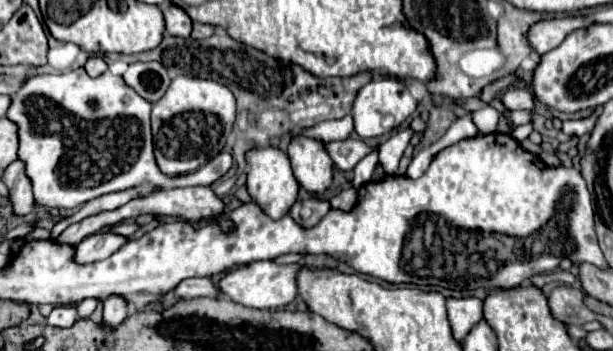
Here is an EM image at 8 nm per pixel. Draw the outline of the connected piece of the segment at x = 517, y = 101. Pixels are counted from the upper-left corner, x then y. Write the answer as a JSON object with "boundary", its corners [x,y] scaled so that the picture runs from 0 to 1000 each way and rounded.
{"boundary":[[[827,254],[817,276],[817,293],[837,316],[837,311],[869,311],[869,265],[860,254]]]}

